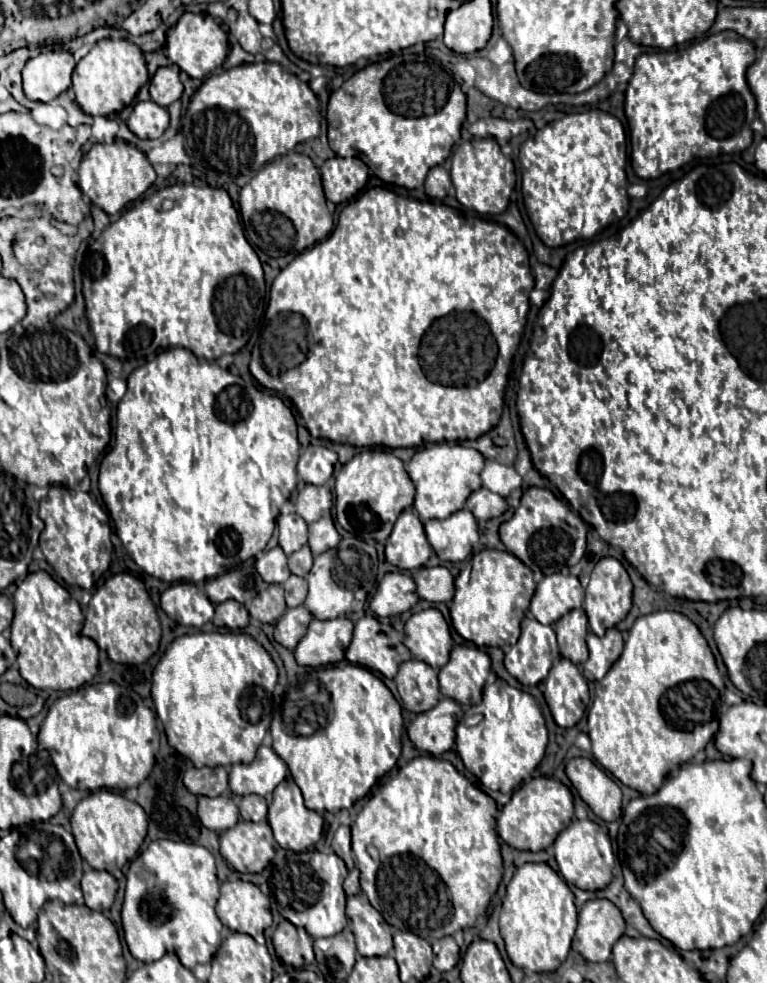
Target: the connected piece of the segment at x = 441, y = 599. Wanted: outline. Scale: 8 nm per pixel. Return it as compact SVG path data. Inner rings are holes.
M421 567L413 575L417 595L431 603L447 603L453 599L453 575L447 567Z

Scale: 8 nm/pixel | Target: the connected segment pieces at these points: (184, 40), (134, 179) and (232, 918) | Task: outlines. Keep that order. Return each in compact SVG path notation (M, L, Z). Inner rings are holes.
M183 13L183 17L177 21L175 27L167 31L165 41L167 57L189 77L203 79L207 73L219 69L227 57L229 43L223 29L215 23L211 15L197 15L197 13Z
M120 139L111 145L93 145L93 149L84 155L80 164L79 188L93 205L101 207L107 215L119 213L127 203L145 193L155 181L155 171L147 157L139 149Z
M241 879L225 881L217 901L217 915L225 927L237 933L251 935L257 943L265 945L265 927L271 925L269 899L257 885Z

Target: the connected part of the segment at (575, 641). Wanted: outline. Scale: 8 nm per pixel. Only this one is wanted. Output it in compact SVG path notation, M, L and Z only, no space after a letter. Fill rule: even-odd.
M583 609L569 611L555 623L555 633L559 641L559 651L565 659L573 661L575 665L585 663L589 657L586 643L588 634L588 619Z

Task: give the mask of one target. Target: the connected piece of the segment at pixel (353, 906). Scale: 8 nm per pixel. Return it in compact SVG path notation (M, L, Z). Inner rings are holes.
M363 893L347 899L349 929L357 939L357 951L363 957L389 955L393 951L391 925L371 907Z

